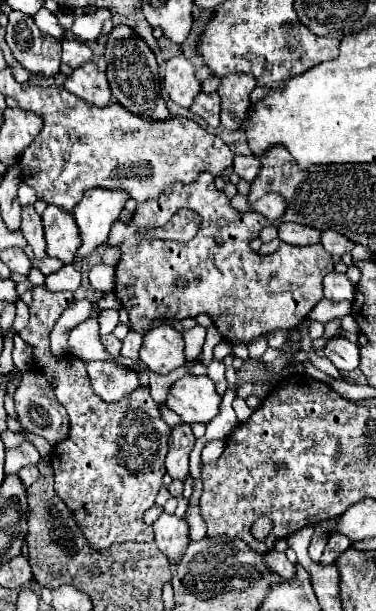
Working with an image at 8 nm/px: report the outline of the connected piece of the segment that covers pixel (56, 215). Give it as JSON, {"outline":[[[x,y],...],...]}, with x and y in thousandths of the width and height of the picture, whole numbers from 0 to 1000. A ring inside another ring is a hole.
{"outline":[[[133,334],[112,350],[112,363],[117,363],[117,380],[122,380],[128,419],[154,422],[165,432],[197,432],[207,406],[218,399],[197,354]]]}

